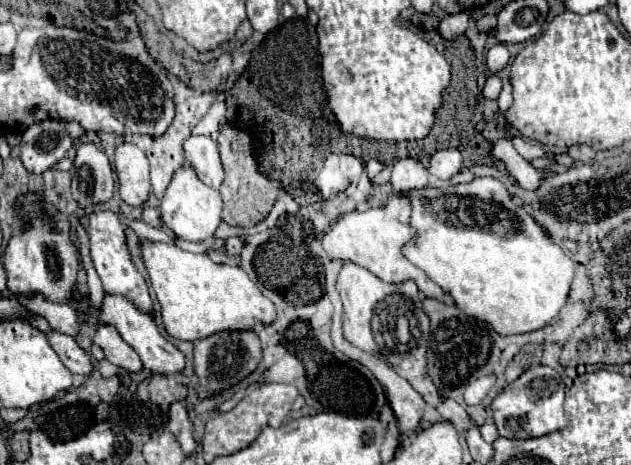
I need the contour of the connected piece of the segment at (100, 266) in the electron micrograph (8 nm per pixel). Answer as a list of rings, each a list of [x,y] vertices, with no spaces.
[[[100,210],[100,212],[88,214],[88,236],[90,236],[92,262],[94,262],[94,268],[102,280],[102,284],[104,284],[104,292],[120,294],[120,296],[132,300],[136,304],[136,308],[150,314],[152,312],[152,300],[148,294],[148,286],[130,262],[130,254],[126,250],[124,226],[118,222],[118,216],[110,210]]]

